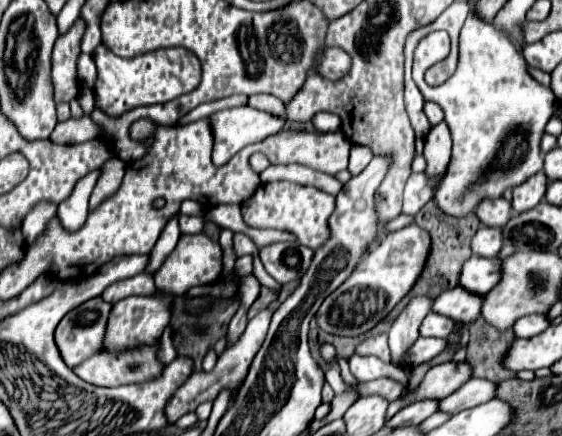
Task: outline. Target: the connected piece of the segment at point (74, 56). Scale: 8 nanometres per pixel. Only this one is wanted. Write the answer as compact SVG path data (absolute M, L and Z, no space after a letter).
M85 22L77 24L77 30L61 34L53 44L51 84L55 92L55 104L71 102L81 92L81 82L77 76L77 60L81 54L83 34L85 34Z

